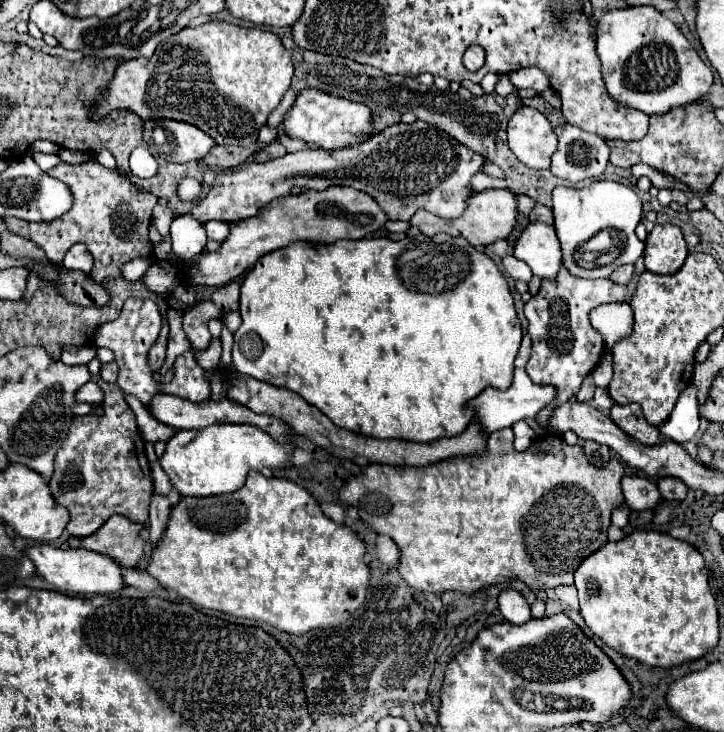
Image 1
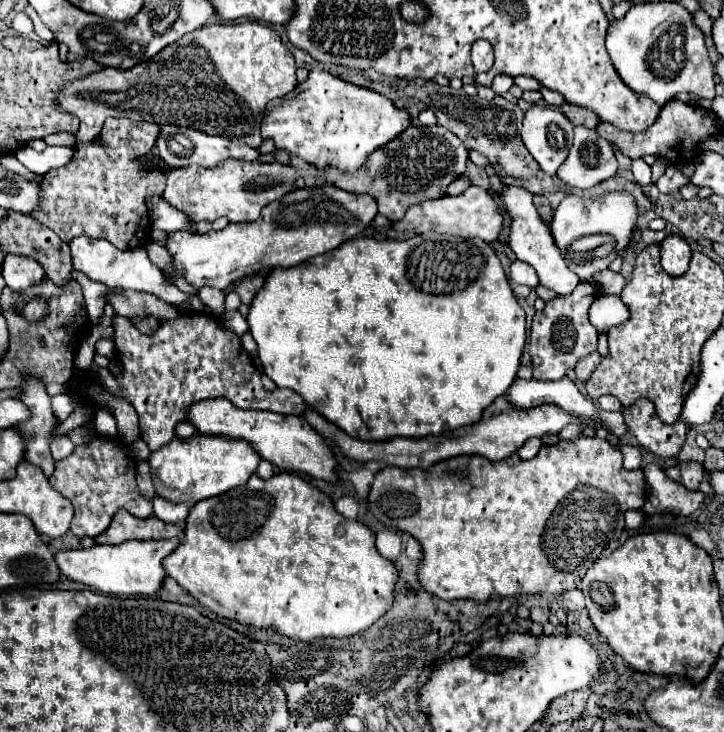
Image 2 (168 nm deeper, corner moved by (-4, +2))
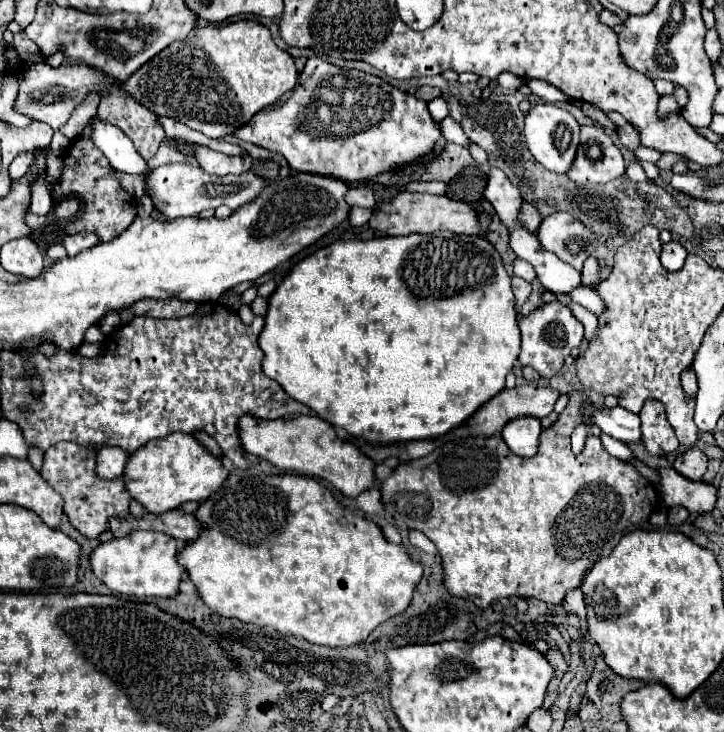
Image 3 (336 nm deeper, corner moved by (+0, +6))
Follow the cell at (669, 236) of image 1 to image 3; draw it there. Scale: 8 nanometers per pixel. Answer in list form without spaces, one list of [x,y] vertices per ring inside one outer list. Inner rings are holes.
[[[671,240],[669,244],[663,246],[661,262],[663,262],[663,266],[665,266],[667,270],[671,270],[671,272],[673,272],[673,270],[681,270],[685,258],[687,258],[687,250],[685,250],[679,242]]]

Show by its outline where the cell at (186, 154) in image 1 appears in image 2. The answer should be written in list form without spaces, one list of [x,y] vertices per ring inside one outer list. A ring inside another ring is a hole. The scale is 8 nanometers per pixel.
[[[161,126],[161,134],[157,136],[157,150],[159,150],[159,162],[167,166],[187,166],[187,164],[199,164],[199,166],[215,166],[217,162],[225,158],[239,158],[239,160],[257,160],[259,152],[255,148],[249,148],[245,144],[229,142],[221,136],[209,136],[201,134],[199,130],[189,130],[181,126]],[[173,134],[185,134],[193,150],[189,156],[175,156],[167,148],[167,136]]]

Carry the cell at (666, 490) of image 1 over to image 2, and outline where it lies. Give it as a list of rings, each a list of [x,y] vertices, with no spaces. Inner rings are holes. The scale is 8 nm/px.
[[[677,462],[675,466],[665,468],[665,476],[695,492],[699,490],[701,480],[705,478],[705,468],[699,462]]]

